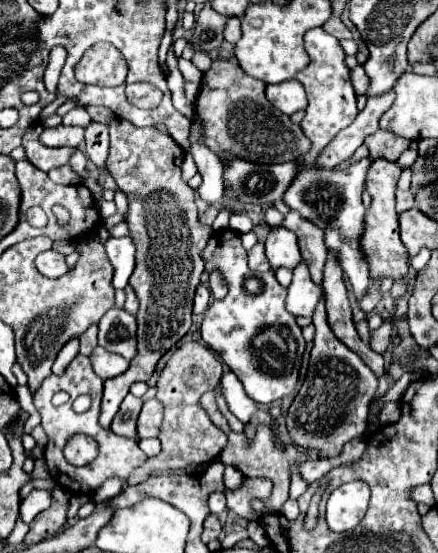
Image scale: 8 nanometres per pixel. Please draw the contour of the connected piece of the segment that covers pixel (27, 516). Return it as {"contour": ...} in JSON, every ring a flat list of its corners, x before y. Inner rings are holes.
{"contour":[[33,489,22,501,20,514,26,524,30,524,34,517,51,505,51,493,48,490]]}

